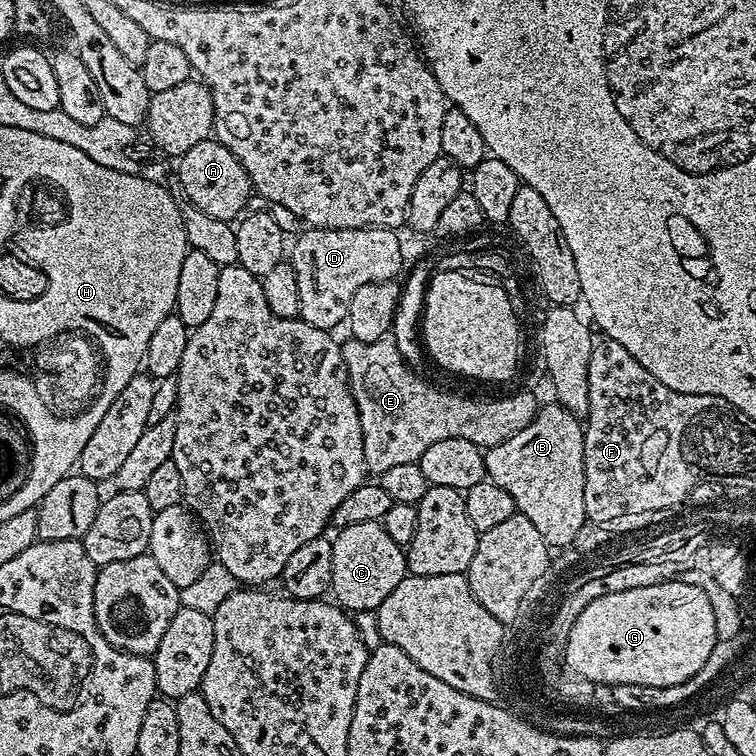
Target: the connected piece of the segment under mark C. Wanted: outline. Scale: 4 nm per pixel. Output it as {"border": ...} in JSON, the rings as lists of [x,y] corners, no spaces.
{"border":[[[358,522],[358,526],[346,526],[335,533],[334,574],[331,595],[335,603],[349,613],[375,612],[386,602],[390,590],[409,575],[408,557],[405,549],[384,529],[380,522]]]}

